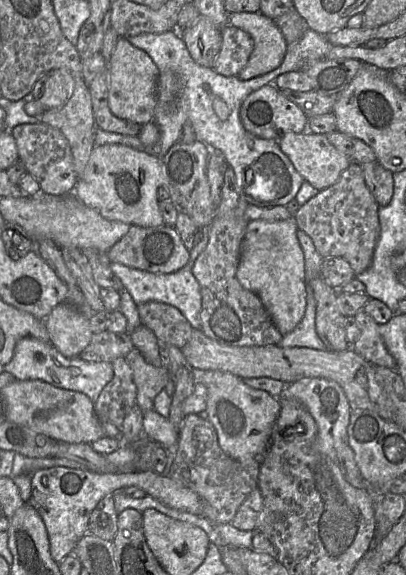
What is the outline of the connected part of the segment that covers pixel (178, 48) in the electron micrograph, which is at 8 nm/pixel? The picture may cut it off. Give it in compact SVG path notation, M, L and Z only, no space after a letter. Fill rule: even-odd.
M308 29L300 40L287 44L284 59L279 67L249 80L241 80L237 76L226 77L213 68L198 65L190 56L182 37L177 36L173 30L160 34L143 33L127 39L135 47L145 51L159 69L157 105L153 121L159 127L160 138L154 146L146 147L138 136L112 133L98 128L95 134L97 146L121 144L162 158L171 146L177 143L182 125L189 122L197 140L205 143L211 150L218 150L223 154L234 171L237 193L249 204L261 208L286 207L295 198L302 206L319 192L304 181L280 149L278 141L259 138L244 128L240 108L249 94L265 85L274 84L279 75L301 71L307 63L324 59L333 48L325 35ZM216 98L223 100L228 106L229 116L226 120L221 120L214 111L213 103Z

